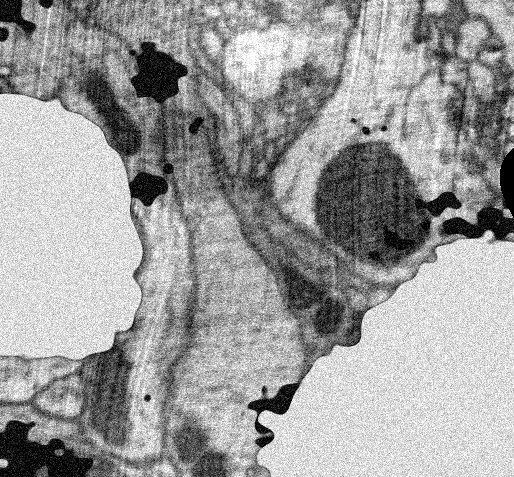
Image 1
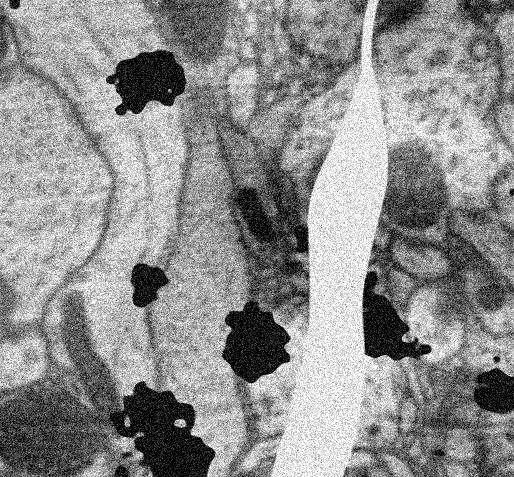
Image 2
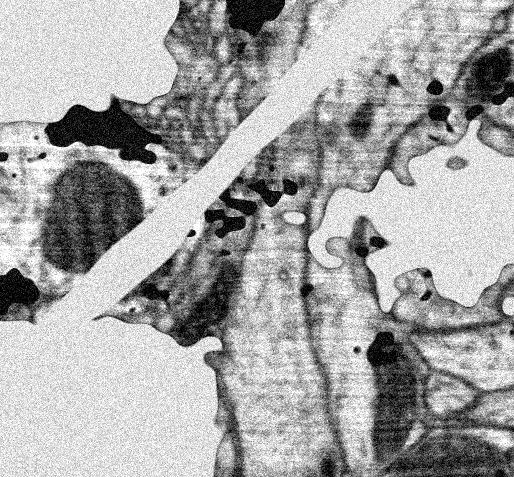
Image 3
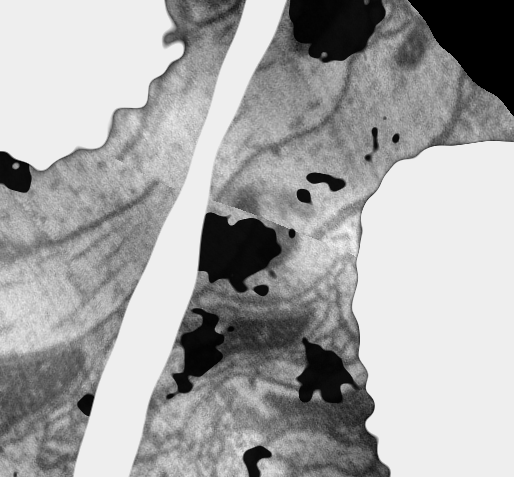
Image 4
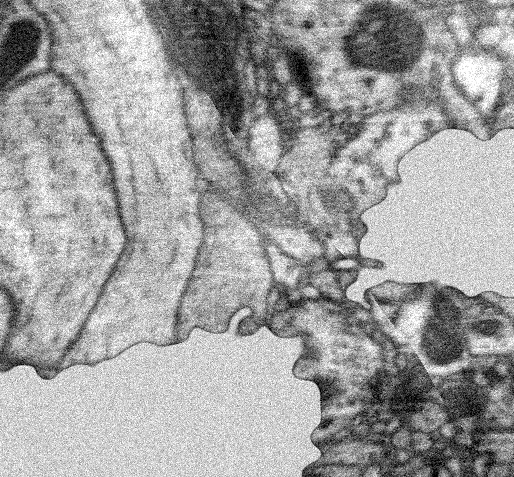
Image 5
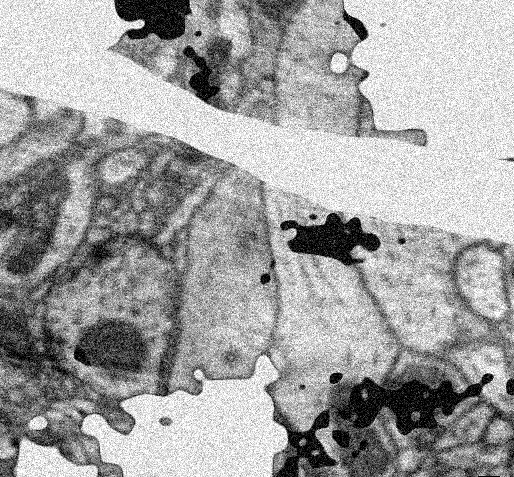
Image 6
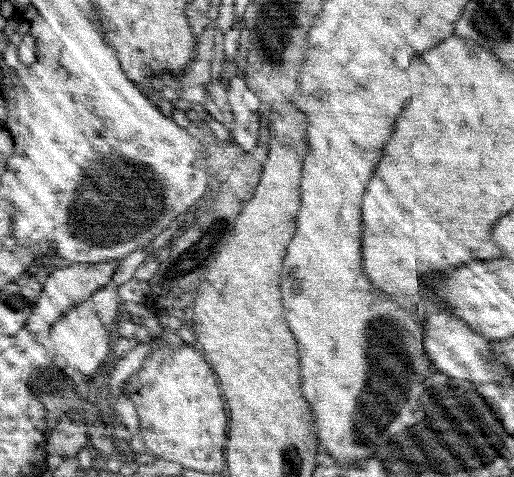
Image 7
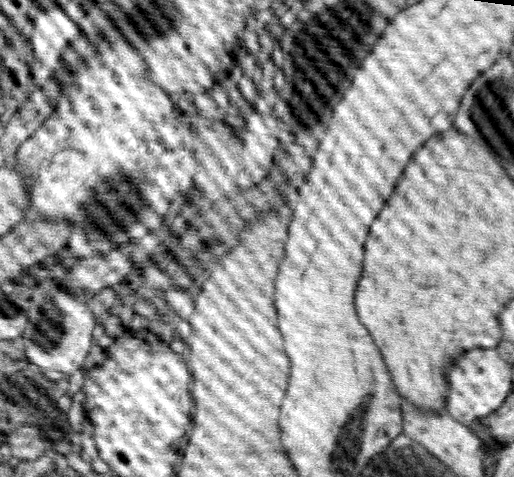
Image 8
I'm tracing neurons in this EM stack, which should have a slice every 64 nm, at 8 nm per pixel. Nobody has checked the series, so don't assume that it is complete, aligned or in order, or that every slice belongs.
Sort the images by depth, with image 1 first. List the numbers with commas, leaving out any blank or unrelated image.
1, 3, 7, 2, 8, 5, 6, 4

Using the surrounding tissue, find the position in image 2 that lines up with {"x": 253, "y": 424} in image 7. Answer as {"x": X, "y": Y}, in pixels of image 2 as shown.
{"x": 210, "y": 399}

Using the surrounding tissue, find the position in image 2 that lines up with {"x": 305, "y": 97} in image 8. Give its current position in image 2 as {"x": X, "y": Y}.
{"x": 208, "y": 42}

